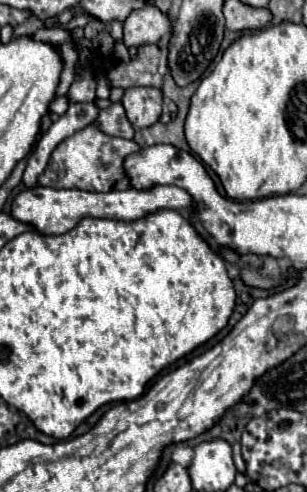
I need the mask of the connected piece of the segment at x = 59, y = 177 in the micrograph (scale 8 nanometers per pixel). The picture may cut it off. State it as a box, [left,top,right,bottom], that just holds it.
[38,124,142,192]

